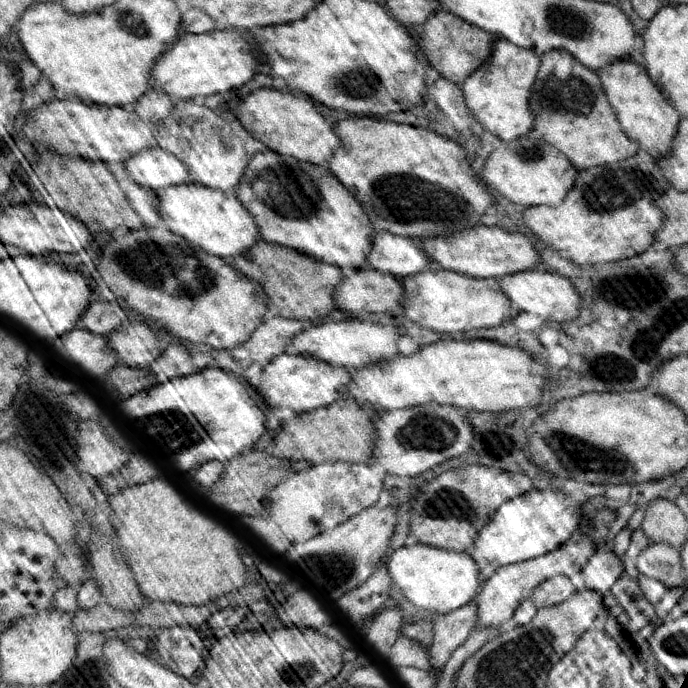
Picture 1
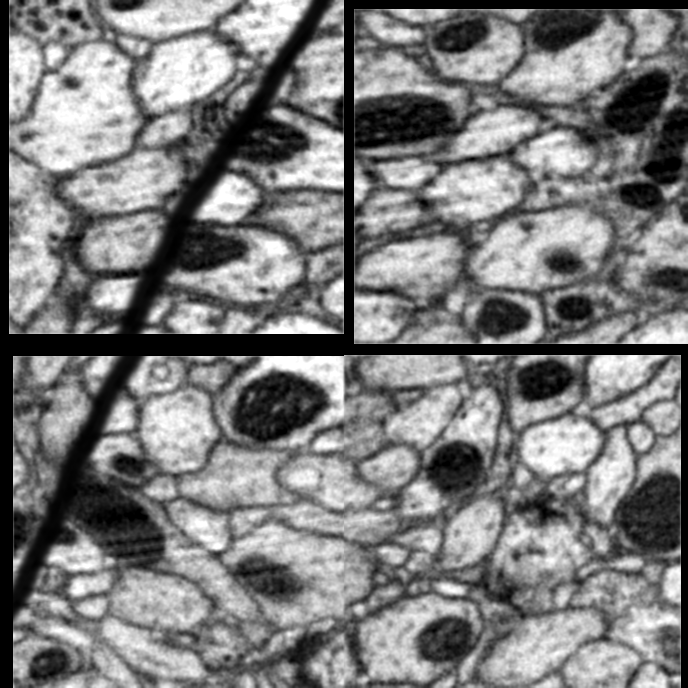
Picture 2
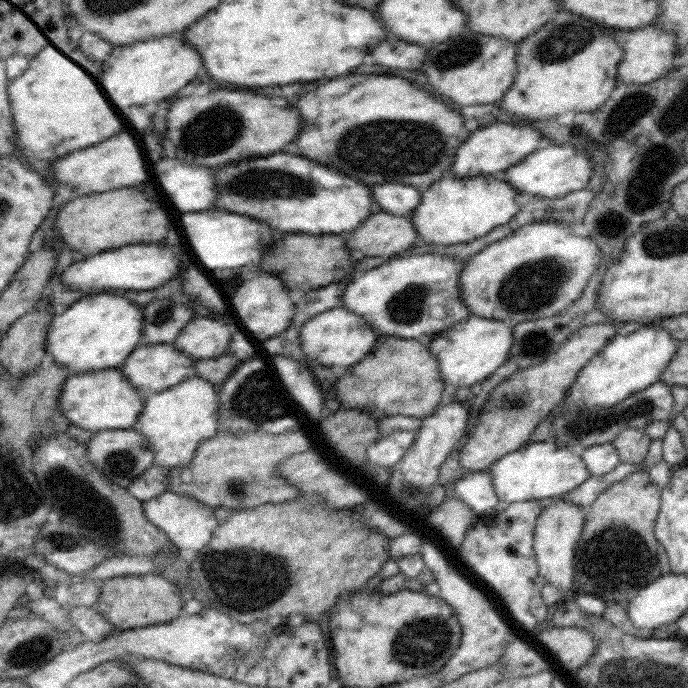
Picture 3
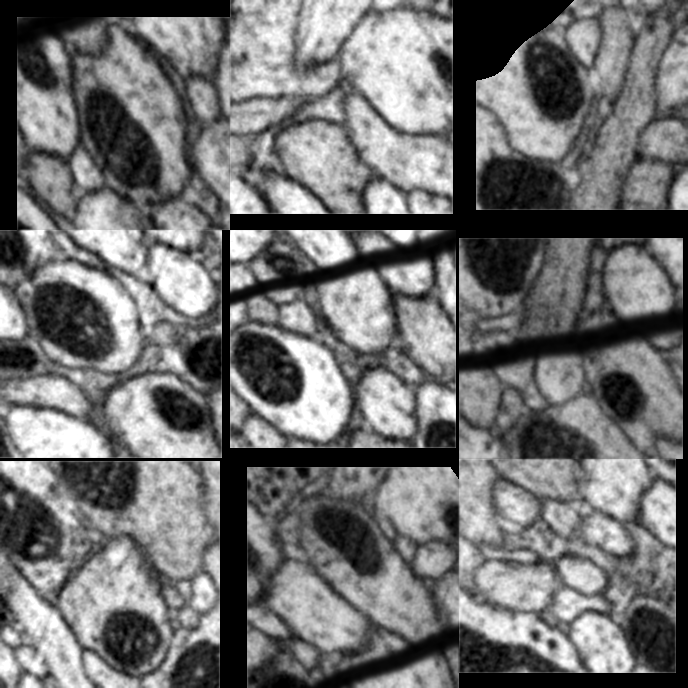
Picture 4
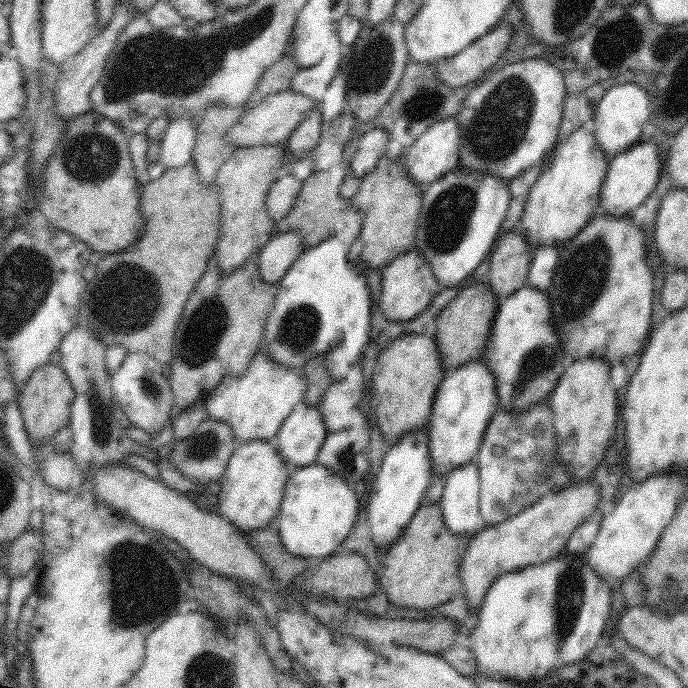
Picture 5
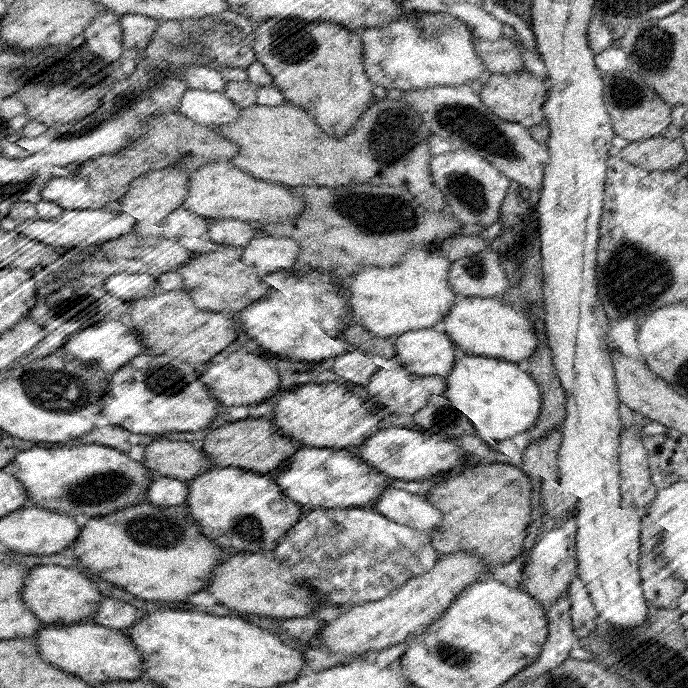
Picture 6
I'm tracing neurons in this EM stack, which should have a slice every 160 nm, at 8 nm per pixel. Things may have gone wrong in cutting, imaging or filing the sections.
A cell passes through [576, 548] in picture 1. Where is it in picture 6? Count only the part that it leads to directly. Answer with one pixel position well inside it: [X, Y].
[104, 36]

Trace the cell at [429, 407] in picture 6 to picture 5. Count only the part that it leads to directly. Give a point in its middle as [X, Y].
[347, 452]

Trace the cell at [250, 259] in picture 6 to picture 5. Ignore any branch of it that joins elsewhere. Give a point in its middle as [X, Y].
[282, 250]

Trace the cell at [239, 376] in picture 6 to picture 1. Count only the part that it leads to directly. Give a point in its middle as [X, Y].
[299, 384]

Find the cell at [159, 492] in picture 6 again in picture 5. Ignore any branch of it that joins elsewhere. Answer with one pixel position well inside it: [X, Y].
[543, 260]

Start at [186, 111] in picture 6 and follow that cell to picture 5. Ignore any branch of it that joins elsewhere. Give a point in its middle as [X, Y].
[177, 142]

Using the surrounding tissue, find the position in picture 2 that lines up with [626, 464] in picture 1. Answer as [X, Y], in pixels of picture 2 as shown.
[683, 281]

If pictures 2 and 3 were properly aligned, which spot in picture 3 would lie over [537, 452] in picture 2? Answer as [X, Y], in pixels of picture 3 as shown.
[488, 486]

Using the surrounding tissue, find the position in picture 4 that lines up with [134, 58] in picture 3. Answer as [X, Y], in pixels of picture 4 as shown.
[284, 572]

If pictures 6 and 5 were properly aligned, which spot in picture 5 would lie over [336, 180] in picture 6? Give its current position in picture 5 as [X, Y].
[199, 261]

